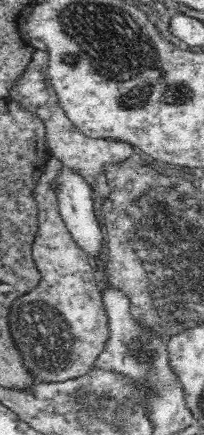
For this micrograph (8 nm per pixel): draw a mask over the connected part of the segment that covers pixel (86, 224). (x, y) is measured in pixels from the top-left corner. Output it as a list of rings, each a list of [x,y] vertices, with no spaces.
[[[65,166],[60,168],[56,183],[59,185],[59,213],[71,237],[86,253],[98,259],[104,233],[94,216],[94,191],[80,175]]]

